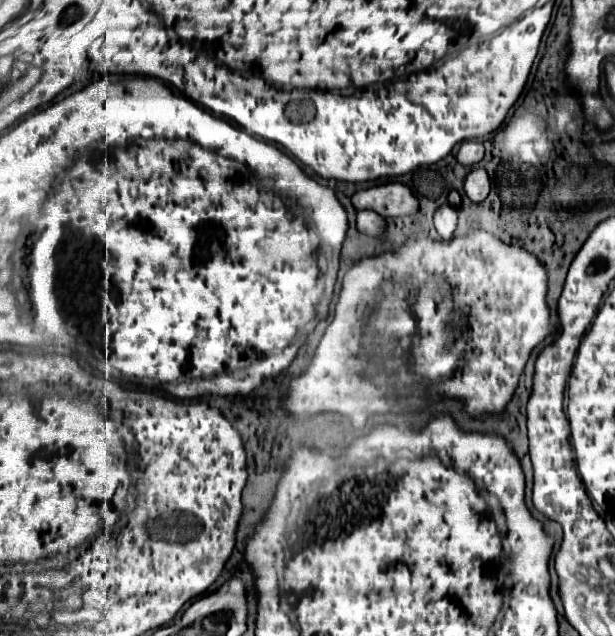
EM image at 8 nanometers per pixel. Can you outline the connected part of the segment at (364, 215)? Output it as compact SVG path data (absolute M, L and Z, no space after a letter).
M359 210L357 212L357 230L369 236L381 236L385 228L385 220L379 218L373 210Z

